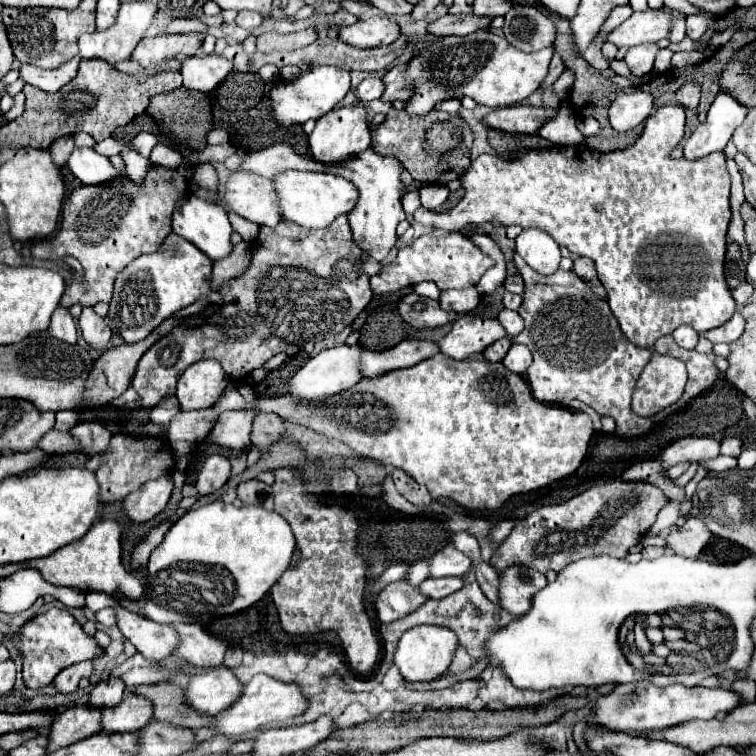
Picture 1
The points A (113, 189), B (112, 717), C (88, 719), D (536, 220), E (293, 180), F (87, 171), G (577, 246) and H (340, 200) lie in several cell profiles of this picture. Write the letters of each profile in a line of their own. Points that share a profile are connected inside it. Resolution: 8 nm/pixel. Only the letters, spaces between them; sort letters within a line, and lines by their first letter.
A
B
C
D G
E H
F

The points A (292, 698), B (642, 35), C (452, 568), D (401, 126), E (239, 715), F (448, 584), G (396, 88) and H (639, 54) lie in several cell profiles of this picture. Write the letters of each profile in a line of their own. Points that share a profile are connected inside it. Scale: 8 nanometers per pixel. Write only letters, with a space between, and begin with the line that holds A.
A E
B
C
D
F
G
H

